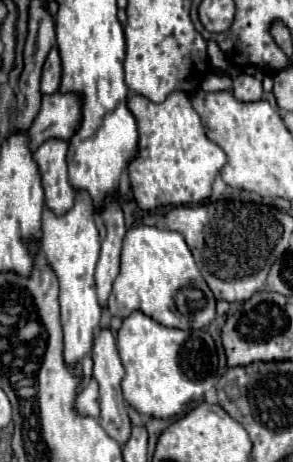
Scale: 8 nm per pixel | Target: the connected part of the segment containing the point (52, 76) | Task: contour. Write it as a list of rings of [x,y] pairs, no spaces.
[[[57,46],[51,48],[45,64],[43,64],[43,74],[41,74],[41,92],[43,94],[53,94],[59,90],[61,84],[61,58]]]

